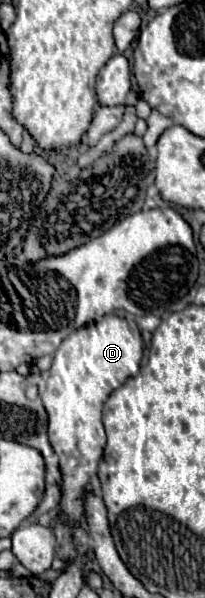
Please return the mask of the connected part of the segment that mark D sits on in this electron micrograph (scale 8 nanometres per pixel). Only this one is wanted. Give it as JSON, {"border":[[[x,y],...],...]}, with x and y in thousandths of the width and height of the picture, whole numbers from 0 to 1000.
{"border":[[[512,527],[473,540],[405,543],[395,550],[366,550],[346,564],[327,564],[298,580],[268,587],[259,610],[239,617],[229,634],[229,654],[210,664],[229,694],[239,694],[239,737],[268,758],[288,761],[288,778],[307,788],[307,838],[298,838],[298,858],[317,858],[346,871],[385,878],[405,865],[395,831],[415,821],[444,821],[444,798],[473,791],[473,774],[502,761],[512,747],[512,717],[493,707],[493,684],[522,664],[580,651],[629,630],[678,624],[678,607],[698,597],[698,567],[668,547],[639,547],[639,540],[571,527]]]}

